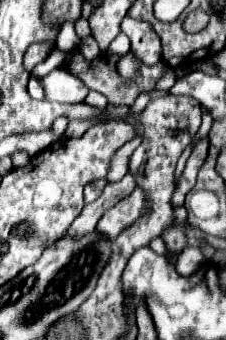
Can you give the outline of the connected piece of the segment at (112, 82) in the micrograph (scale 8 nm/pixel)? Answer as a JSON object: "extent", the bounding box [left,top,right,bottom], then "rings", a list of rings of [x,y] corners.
{"extent":[77,53,165,105],"rings":[[[101,53],[95,57],[85,73],[79,73],[77,77],[85,83],[87,89],[99,91],[107,97],[109,105],[133,105],[133,101],[155,87],[155,81],[165,71],[165,61],[157,63],[153,67],[139,65],[135,79],[125,79],[117,71],[117,63],[121,61],[115,53]]]}

